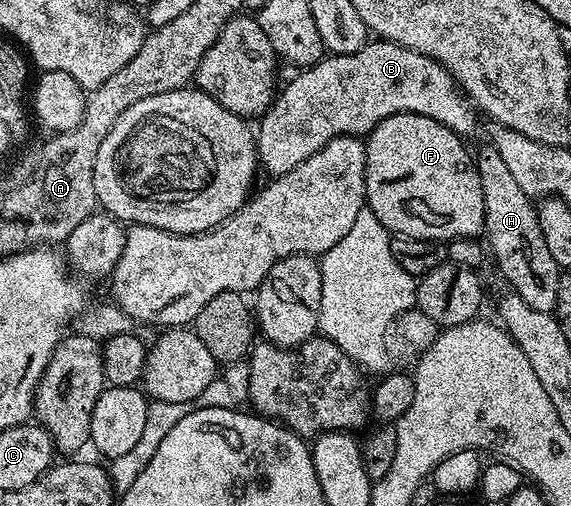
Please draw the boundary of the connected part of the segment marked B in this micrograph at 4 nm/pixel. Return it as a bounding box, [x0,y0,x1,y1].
[255,39,478,179]

